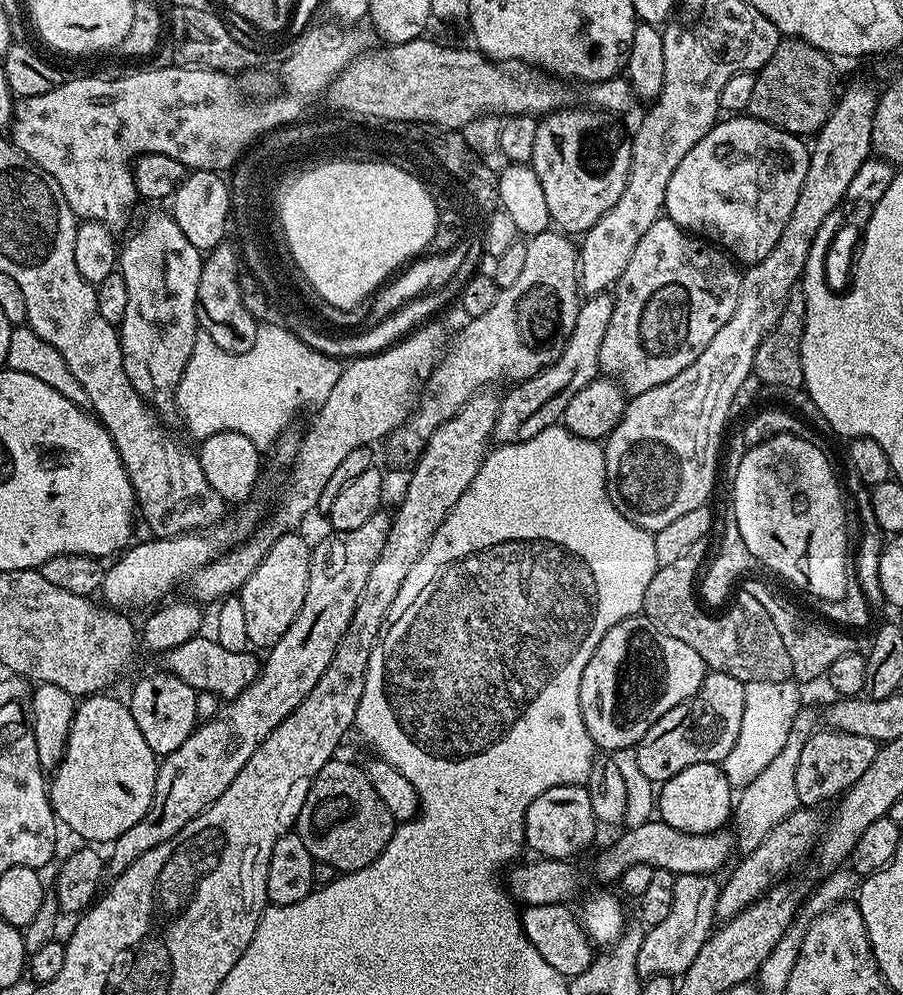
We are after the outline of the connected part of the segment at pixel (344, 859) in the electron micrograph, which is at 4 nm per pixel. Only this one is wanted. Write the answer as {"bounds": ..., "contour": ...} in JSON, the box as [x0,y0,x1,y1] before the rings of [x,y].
{"bounds":[294,759,394,874],"contour":[[[340,759],[328,760],[326,766],[318,770],[310,794],[306,794],[306,802],[302,802],[294,831],[306,842],[306,850],[310,850],[313,860],[330,862],[337,873],[343,874],[370,866],[370,862],[382,854],[392,837],[394,821],[382,798],[374,794],[374,786],[370,786],[363,767]]]}

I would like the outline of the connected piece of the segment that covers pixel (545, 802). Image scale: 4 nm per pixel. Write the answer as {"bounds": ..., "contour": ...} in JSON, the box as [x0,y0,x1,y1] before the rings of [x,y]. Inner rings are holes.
{"bounds":[524,784,598,860],"contour":[[[559,784],[534,798],[524,812],[524,839],[535,855],[550,860],[568,860],[596,836],[598,825],[590,810],[590,794],[579,784]]]}

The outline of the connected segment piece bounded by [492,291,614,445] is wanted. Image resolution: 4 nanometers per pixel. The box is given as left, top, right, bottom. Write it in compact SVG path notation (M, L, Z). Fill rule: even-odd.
M600 292L581 303L578 318L574 318L574 330L563 341L560 354L548 367L541 369L530 380L513 383L508 393L503 393L498 410L492 440L497 445L517 444L542 434L551 424L560 424L566 406L570 406L574 394L591 380L601 375L600 351L602 338L606 338L606 326L610 326L610 314L614 314L613 293Z

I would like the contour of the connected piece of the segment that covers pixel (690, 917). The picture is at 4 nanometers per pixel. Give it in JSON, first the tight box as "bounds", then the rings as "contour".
{"bounds":[638,875,720,978],"contour":[[[715,875],[676,877],[674,903],[669,916],[645,931],[642,950],[638,950],[638,974],[642,978],[651,976],[679,978],[690,966],[690,962],[698,958],[698,950],[702,950],[717,923],[716,907],[720,884],[716,879]]]}

